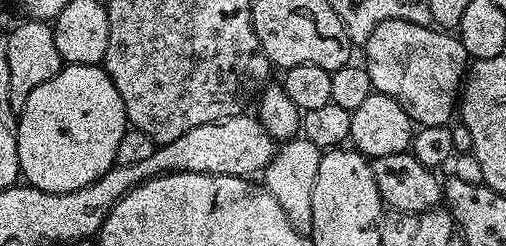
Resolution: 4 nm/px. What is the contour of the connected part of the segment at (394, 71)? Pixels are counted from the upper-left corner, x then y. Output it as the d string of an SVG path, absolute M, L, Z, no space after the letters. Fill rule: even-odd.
M387 20L381 21L373 32L369 34L366 43L362 45L361 50L363 50L364 54L367 55L367 60L365 59L365 67L369 74L369 78L371 79L372 89L381 94L389 94L397 102L401 102L416 125L428 128L429 126L441 126L442 124L450 125L452 123L453 117L451 117L451 115L453 115L454 112L456 115L457 101L461 96L461 85L465 79L465 73L469 68L469 57L465 50L465 46L459 40L458 35L452 34L447 30L436 30L434 27L428 25L419 25L414 24L413 22L401 20Z

